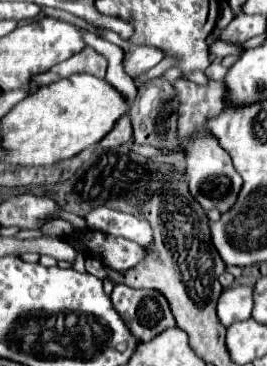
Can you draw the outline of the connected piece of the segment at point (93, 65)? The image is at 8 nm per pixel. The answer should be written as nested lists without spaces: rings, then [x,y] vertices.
[[[85,46],[85,50],[73,54],[73,58],[67,58],[65,62],[49,68],[47,72],[35,74],[31,78],[31,82],[45,86],[45,84],[57,82],[61,78],[69,78],[71,74],[79,74],[79,72],[85,72],[85,74],[91,74],[91,76],[97,76],[97,78],[105,78],[105,72],[107,72],[105,56],[101,56],[91,46]]]

